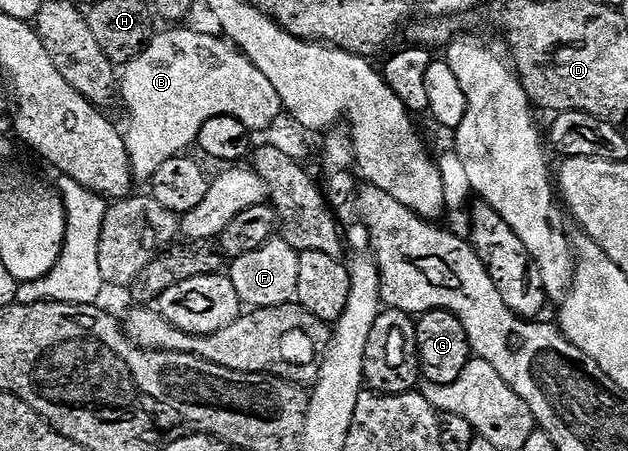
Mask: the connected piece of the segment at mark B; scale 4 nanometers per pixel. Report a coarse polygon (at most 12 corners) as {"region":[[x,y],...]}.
{"region":[[158,31],[119,76],[134,181],[207,118],[250,133],[275,86],[220,35]]}

